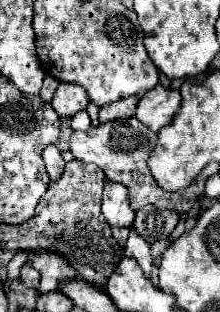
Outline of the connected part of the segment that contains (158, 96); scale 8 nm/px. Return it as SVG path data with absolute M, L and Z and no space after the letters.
M158 84L140 98L136 108L136 118L158 134L158 130L176 116L178 108L180 108L180 92L166 90Z

